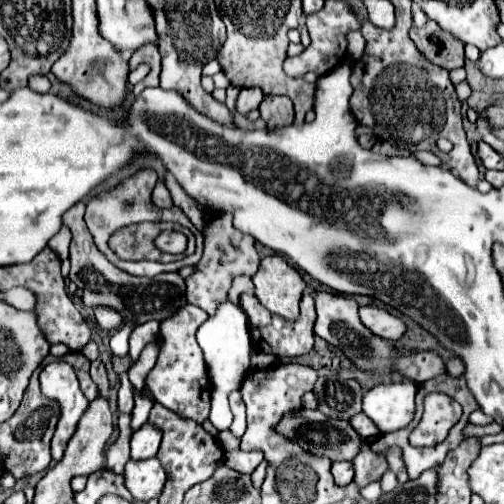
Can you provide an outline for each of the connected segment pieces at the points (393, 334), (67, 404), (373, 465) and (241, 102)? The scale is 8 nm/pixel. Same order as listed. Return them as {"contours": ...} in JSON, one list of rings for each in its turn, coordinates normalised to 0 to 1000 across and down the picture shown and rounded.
{"contours":[[[[714,609],[718,641],[750,669],[790,677],[806,661],[806,641],[754,609]]],[[[131,716],[99,720],[79,736],[79,772],[91,788],[111,788],[119,800],[119,831],[103,867],[103,911],[119,915],[163,819],[171,815],[175,792],[159,776],[151,740]]],[[[734,887],[718,891],[718,899],[710,899],[710,907],[698,919],[702,919],[702,935],[706,935],[702,958],[714,966],[726,966],[730,958],[754,954],[770,931],[762,903],[742,899]]],[[[496,173],[496,177],[476,177],[476,188],[468,196],[468,220],[488,228],[500,216],[512,216],[512,208],[520,204],[524,185],[512,173]]]]}

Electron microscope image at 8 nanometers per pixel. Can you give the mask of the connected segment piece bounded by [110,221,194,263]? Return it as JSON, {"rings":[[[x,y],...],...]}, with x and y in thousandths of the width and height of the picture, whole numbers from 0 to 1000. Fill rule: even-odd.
{"rings":[[[274,442],[274,446],[258,446],[246,450],[238,458],[230,458],[218,470],[218,494],[242,510],[242,514],[258,514],[258,518],[282,518],[282,514],[302,514],[302,518],[317,518],[317,522],[333,522],[333,518],[349,518],[357,510],[369,510],[377,502],[385,502],[385,466],[377,462],[377,454],[353,446],[353,442]],[[341,454],[341,458],[361,458],[373,470],[373,490],[361,506],[337,506],[317,498],[306,486],[306,474],[313,462]]]}

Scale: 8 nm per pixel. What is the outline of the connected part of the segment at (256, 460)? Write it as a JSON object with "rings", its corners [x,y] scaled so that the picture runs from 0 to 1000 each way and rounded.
{"rings":[[[464,891],[452,895],[444,907],[444,923],[480,938],[480,942],[496,942],[516,919],[520,919],[520,899],[516,895],[480,895],[480,891]]]}

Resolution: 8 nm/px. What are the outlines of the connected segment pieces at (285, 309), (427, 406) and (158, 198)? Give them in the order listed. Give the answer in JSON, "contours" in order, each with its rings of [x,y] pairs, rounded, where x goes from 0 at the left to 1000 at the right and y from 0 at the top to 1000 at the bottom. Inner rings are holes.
{"contours":[[[[524,510],[500,558],[508,565],[512,597],[536,621],[548,621],[575,637],[591,629],[591,601],[607,562],[599,546],[579,526],[571,526],[563,510]]],[[[853,780],[841,792],[841,823],[829,847],[813,859],[817,883],[865,883],[877,879],[889,855],[909,839],[917,823],[913,800],[881,780]]],[[[313,359],[306,379],[302,379],[302,399],[313,407],[313,411],[341,411],[341,391],[337,391],[337,379],[329,375],[325,359]]]]}

